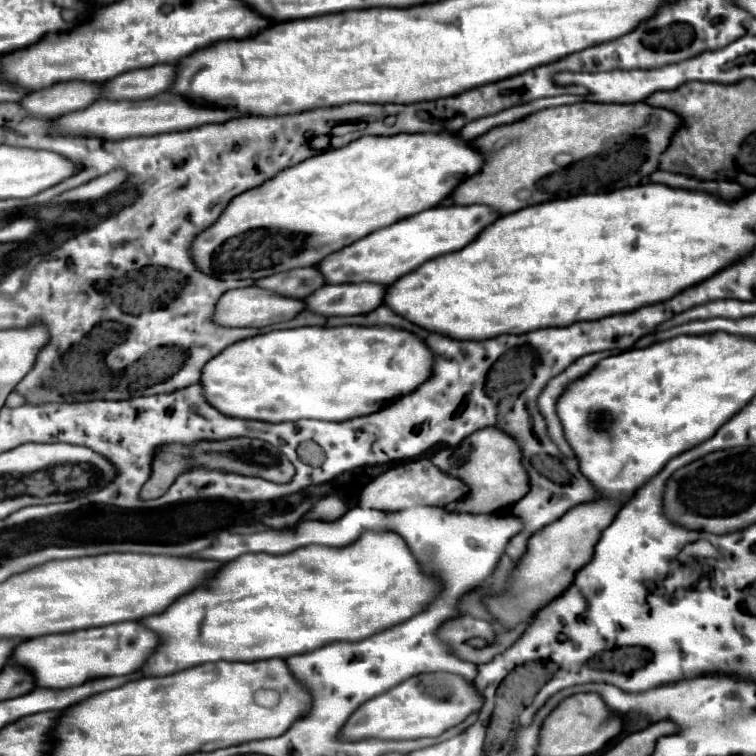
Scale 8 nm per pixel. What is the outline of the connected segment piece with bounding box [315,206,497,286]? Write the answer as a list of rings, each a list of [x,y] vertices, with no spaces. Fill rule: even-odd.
[[[487,206],[429,208],[411,218],[401,218],[399,222],[387,228],[379,228],[367,234],[363,240],[357,240],[355,244],[325,256],[321,262],[315,264],[315,268],[323,268],[323,276],[327,276],[327,284],[373,282],[373,284],[389,286],[397,278],[405,276],[407,272],[413,272],[427,260],[443,256],[447,252],[461,250],[483,230],[485,224],[491,224],[495,218],[497,216]]]

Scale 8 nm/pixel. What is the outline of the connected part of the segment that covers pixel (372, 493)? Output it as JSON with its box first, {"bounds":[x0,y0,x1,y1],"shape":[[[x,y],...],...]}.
{"bounds":[359,458,465,512],"shape":[[[417,458],[405,464],[399,464],[385,474],[377,476],[373,482],[369,482],[361,494],[359,494],[359,508],[371,508],[381,512],[399,512],[403,508],[411,506],[445,506],[465,494],[465,486],[461,480],[455,480],[443,472],[439,472],[427,458]]]}

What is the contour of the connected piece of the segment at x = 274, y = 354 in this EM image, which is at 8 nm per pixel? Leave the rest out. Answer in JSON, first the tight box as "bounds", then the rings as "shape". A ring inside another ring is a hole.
{"bounds":[199,326,431,422],"shape":[[[311,326],[273,330],[227,346],[219,356],[211,358],[203,366],[199,384],[207,396],[207,402],[227,416],[263,422],[293,422],[301,418],[341,422],[377,412],[391,400],[413,392],[413,388],[429,376],[431,352],[415,334],[383,326]]]}

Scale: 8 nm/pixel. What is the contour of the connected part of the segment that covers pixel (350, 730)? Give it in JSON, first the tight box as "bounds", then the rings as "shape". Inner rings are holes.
{"bounds":[339,672,483,742],"shape":[[[437,672],[437,674],[419,674],[413,676],[395,688],[379,694],[365,704],[361,704],[345,722],[339,732],[339,738],[345,742],[357,742],[367,738],[377,740],[415,740],[425,736],[439,736],[451,726],[463,722],[473,710],[479,710],[483,704],[481,694],[475,686],[467,684],[461,676]]]}

